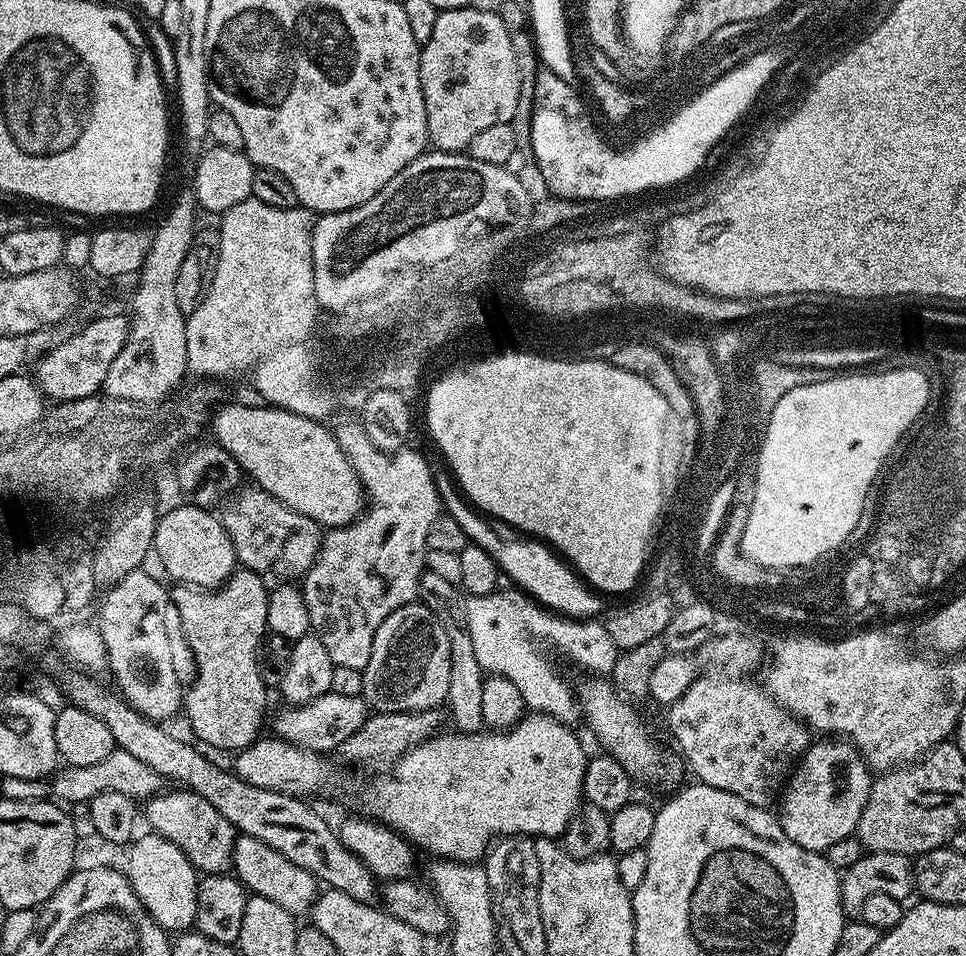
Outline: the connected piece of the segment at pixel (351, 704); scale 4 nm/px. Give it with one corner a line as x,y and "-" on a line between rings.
332,691
322,694
318,698
314,698
314,702
309,704
298,704
295,706
284,706
284,709
277,714
276,717
271,717
270,728
272,728
277,737
286,742
290,742
299,748
308,748
311,752
319,752
321,754
335,753
342,746
342,742
346,742
346,738
350,738
350,734
355,734
362,722
366,722
370,715
368,703
365,702
363,695
355,696
354,698
346,698
346,694
334,694

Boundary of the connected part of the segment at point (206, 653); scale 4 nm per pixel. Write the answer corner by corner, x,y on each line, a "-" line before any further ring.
240,568
233,572
228,581
219,588
197,588
191,584
180,584
170,592
170,604
180,615
180,628
184,631
184,640
196,659
196,681
187,685
182,705
183,715
188,715
188,724
195,739
201,745
209,744
212,748
225,748
229,754
241,748
248,748
261,735
260,727
265,727
264,711
268,708
270,689
262,682
262,674
258,674
256,650
266,635
268,619
269,585
264,585
265,577
259,572
251,572
249,568

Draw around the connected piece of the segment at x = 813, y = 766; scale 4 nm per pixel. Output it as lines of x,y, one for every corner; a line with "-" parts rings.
820,738
817,742
809,743
794,771
789,775
778,800
778,819
786,838
790,842
798,842
811,852
827,853
834,842
842,842
842,838
853,835
858,826
858,818
862,818
862,810
866,806
866,798
870,798
873,773
863,756
856,751
856,747
843,738

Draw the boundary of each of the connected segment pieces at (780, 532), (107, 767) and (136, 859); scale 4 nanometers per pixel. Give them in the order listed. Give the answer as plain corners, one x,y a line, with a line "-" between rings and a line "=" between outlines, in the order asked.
889,367
888,372
876,371
880,370
829,375
822,382
790,390
774,406
762,431
760,456
754,465
754,502
740,543
749,560
762,558
764,564
804,564
826,548
832,548
836,540
843,538
844,531
857,524
859,500
864,500
864,488
868,488
880,456
892,448
892,440
904,432
904,424
920,412
930,386
930,382
924,384
928,376
920,370
=
115,747
110,754
106,754
106,758
102,758
102,762
94,762
90,766
61,767
51,777
50,792
57,801
68,806
87,804
98,794
106,794
106,790
126,794
126,798
137,802
147,802
149,798
161,791
160,784
162,784
162,777
154,770
150,770
150,766
134,758
134,754
126,754
126,750
=
155,834
147,835
133,839
127,849
126,875
130,886
159,928
169,934
189,931
196,923
196,867
182,850
178,850
178,846
174,846
174,842

